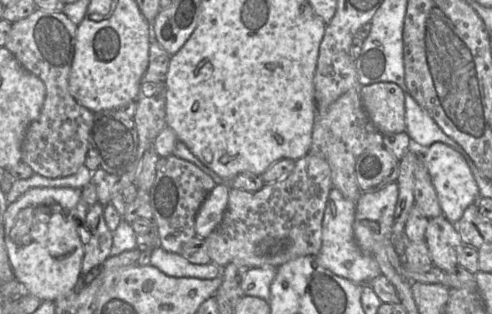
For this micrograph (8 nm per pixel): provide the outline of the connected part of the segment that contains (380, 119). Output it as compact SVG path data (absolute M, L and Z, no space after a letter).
M378 82L359 87L365 111L383 134L406 131L403 90L393 82Z

